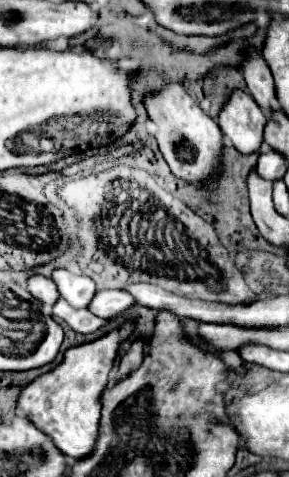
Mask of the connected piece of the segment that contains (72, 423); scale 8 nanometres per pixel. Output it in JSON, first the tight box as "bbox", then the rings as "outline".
{"bbox":[18,321,134,461],"outline":[[[126,321],[122,327],[112,329],[104,337],[70,347],[64,353],[64,361],[52,371],[44,373],[32,381],[18,399],[18,409],[28,413],[28,419],[36,423],[46,435],[52,437],[54,445],[68,457],[80,461],[94,451],[98,439],[98,421],[100,421],[100,397],[108,387],[108,375],[114,367],[120,343],[134,333],[134,323]]]}

